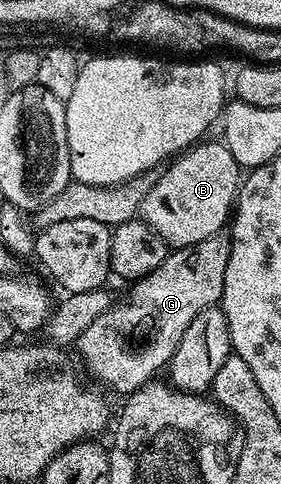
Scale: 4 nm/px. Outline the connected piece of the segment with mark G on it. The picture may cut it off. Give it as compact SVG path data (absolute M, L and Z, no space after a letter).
M221 232L206 240L198 240L198 244L193 246L173 249L162 260L162 264L154 268L154 272L144 278L135 279L131 283L132 299L129 302L117 301L106 312L102 312L102 316L98 316L98 320L94 320L94 324L90 324L90 328L86 328L86 332L82 332L80 339L75 342L75 349L80 349L79 361L86 367L87 373L92 373L97 378L97 383L105 382L121 396L141 390L147 382L153 381L159 375L156 373L169 365L194 318L204 309L215 307L223 299L226 264L230 264L231 247L231 237Z

